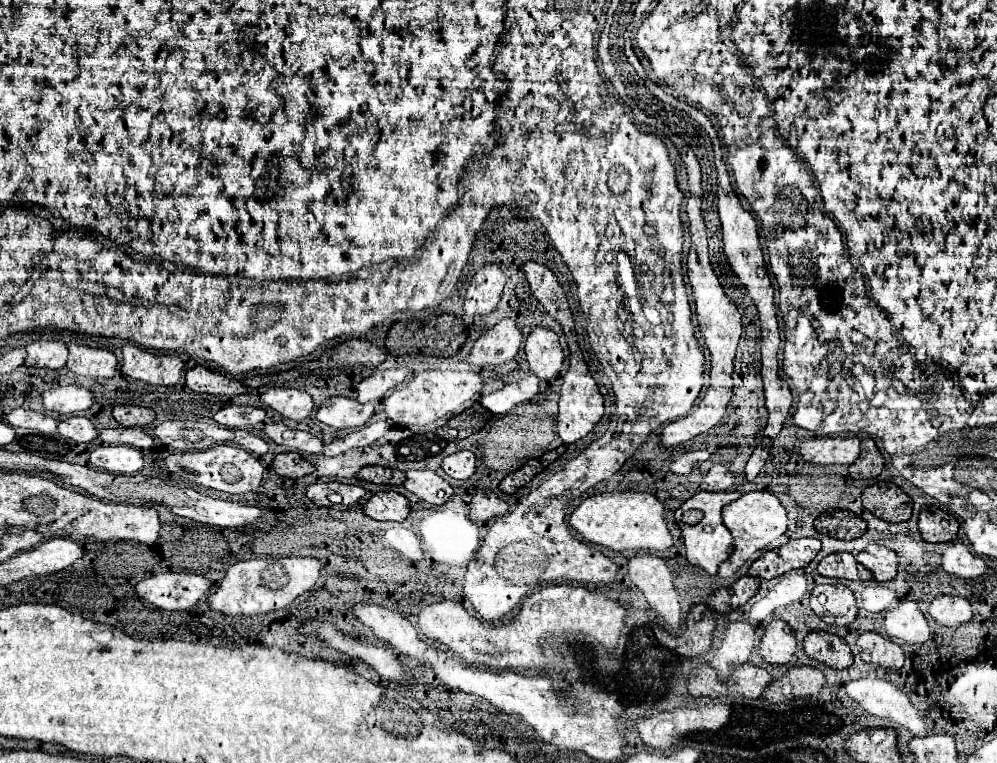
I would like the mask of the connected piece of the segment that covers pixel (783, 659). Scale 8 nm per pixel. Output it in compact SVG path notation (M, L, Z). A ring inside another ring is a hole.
M773 619L763 633L759 653L771 665L785 665L797 651L795 631L781 619Z

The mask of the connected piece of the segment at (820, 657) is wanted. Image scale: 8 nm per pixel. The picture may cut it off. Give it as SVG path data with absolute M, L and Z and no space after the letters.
M813 631L805 637L803 649L809 657L835 667L835 669L847 669L853 665L853 653L843 637L831 635L825 631Z

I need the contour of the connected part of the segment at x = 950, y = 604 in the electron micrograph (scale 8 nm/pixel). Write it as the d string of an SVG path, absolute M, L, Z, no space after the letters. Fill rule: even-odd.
M943 591L941 597L931 601L929 613L931 613L931 625L935 627L937 627L935 617L941 617L947 629L953 629L953 625L955 627L969 625L969 621L973 621L973 605L969 605L965 597L951 597L949 591Z

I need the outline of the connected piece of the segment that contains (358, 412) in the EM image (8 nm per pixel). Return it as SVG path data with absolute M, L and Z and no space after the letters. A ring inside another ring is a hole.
M331 397L317 409L317 419L333 429L355 429L365 425L373 415L371 403L359 403L347 397Z

